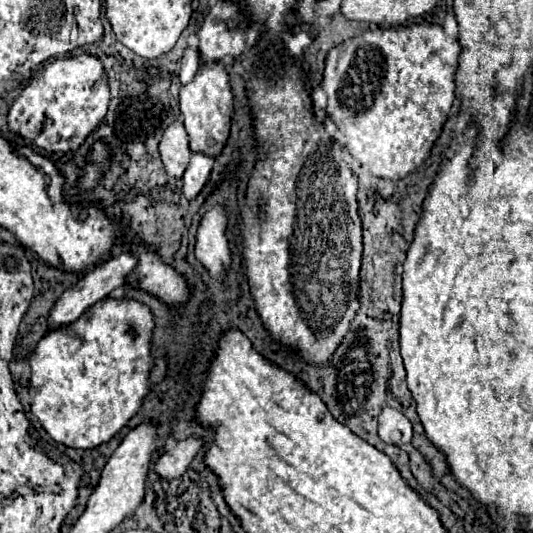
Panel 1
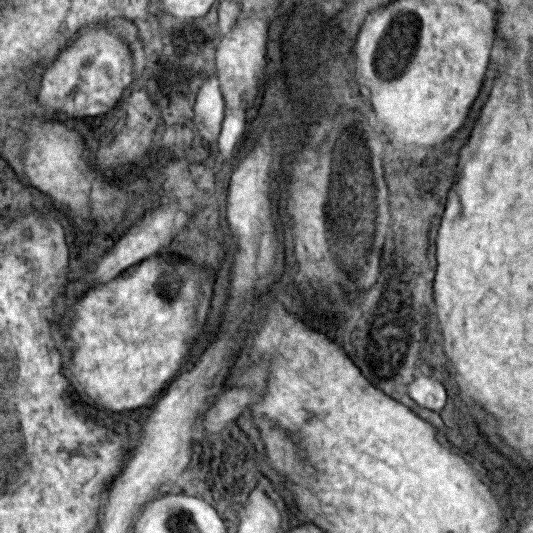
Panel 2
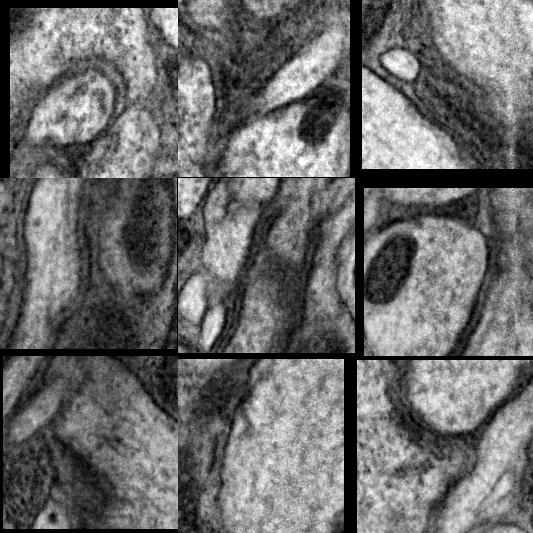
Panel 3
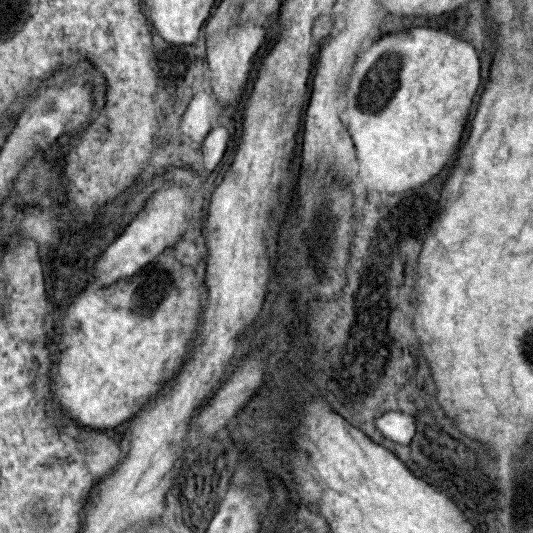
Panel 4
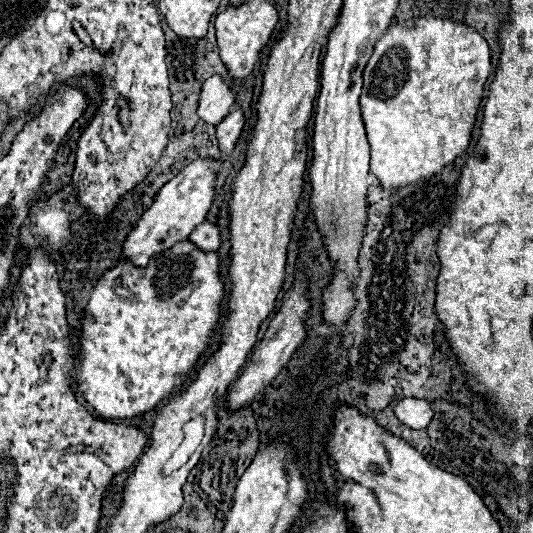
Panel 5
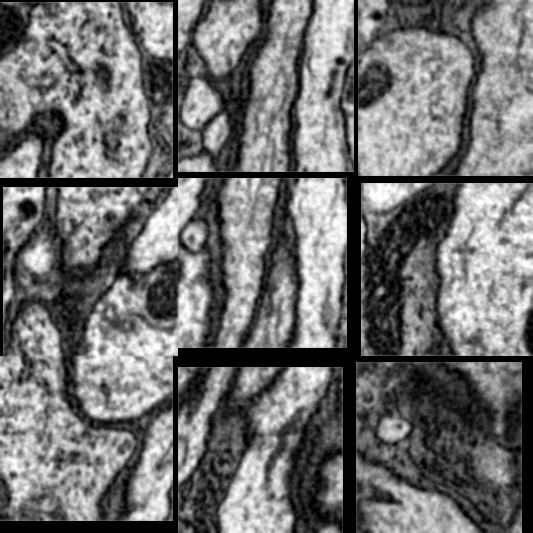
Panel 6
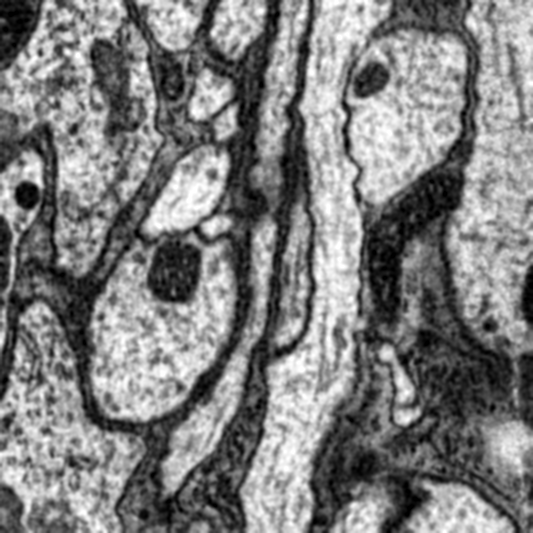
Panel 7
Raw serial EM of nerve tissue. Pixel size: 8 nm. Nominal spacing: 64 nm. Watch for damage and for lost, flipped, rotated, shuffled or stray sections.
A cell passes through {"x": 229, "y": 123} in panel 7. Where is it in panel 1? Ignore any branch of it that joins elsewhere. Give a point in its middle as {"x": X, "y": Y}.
{"x": 197, "y": 177}

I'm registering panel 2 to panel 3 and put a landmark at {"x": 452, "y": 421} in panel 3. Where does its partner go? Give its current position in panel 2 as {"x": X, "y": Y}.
{"x": 127, "y": 395}

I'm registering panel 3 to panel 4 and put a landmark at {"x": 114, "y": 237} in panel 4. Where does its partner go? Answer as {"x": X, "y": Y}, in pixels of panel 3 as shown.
{"x": 286, "y": 59}

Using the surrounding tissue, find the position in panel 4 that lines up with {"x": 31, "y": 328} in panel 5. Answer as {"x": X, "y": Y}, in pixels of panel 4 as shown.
{"x": 17, "y": 334}

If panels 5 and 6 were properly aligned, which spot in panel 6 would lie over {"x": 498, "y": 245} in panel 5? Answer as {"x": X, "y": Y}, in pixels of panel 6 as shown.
{"x": 490, "y": 259}

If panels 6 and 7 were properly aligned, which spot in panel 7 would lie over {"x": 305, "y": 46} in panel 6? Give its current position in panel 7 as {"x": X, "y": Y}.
{"x": 309, "y": 44}

